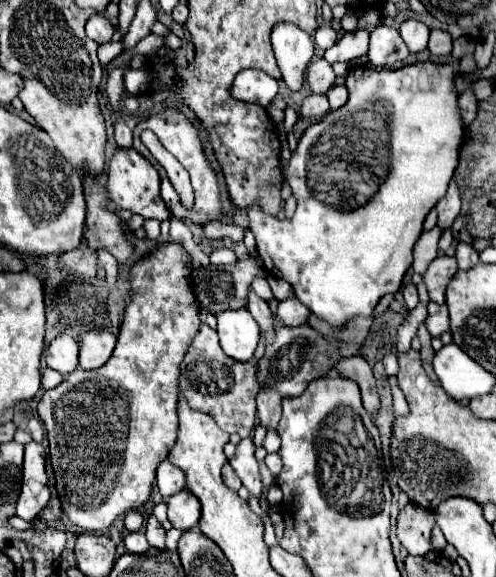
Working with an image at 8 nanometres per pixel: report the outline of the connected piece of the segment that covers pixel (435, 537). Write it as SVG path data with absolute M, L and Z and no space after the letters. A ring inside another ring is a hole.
M435 524L432 534L431 534L431 544L432 548L435 551L443 551L443 549L446 547L448 544L445 536L443 535L441 529L437 524Z

